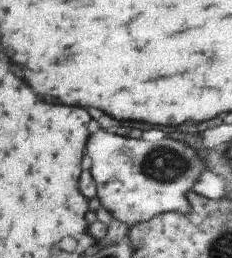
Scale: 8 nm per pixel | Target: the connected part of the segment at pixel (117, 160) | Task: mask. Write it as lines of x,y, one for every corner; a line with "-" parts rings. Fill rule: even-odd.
101,128
87,138
85,154
91,160
89,172
101,208
129,227
169,211
188,213
187,194
203,170
195,152
181,142
167,138
153,142
132,139
109,134

